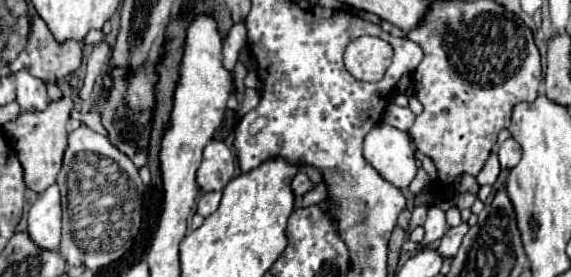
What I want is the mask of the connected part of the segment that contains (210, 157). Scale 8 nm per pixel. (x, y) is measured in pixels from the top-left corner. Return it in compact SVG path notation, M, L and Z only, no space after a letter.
M211 141L203 149L203 161L197 169L197 185L203 191L221 191L235 173L235 157L223 141Z

